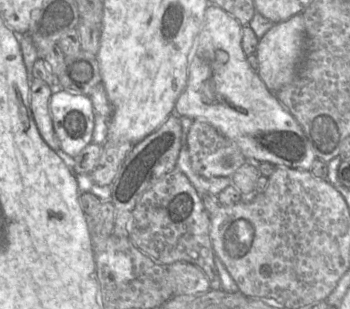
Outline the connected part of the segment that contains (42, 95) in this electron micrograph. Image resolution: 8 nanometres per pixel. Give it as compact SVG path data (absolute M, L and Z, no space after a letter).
M32 78L30 85L30 107L33 119L46 144L57 152L60 158L68 165L73 167L73 158L66 155L60 149L59 140L54 132L53 121L50 113L50 98L52 90L45 82Z

